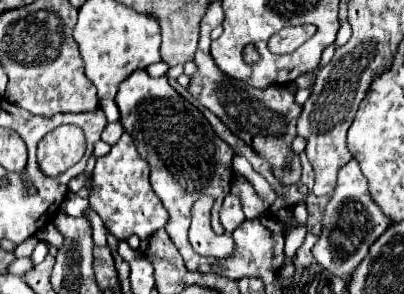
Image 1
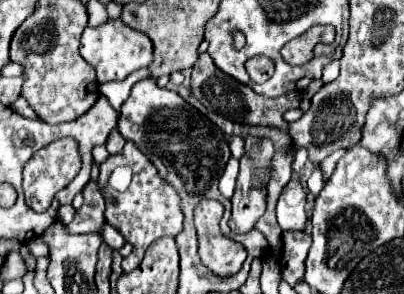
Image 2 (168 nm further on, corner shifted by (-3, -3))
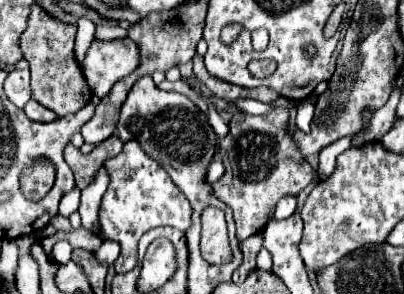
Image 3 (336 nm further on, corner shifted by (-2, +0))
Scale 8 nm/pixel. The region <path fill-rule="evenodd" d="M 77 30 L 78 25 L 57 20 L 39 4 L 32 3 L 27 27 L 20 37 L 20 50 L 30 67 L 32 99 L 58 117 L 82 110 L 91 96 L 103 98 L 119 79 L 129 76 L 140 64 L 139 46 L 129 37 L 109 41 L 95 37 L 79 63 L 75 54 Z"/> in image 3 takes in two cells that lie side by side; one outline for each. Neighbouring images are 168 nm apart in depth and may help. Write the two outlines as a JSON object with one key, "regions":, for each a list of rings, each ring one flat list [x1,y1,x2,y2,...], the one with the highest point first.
{"regions":[[[37,3,30,6,27,27,20,37,20,50,23,59,30,67,30,89,33,100,58,117,68,116,82,110,94,96,82,65,76,59,76,35,78,25,71,25,53,18]],[[131,38,92,39,81,63,94,95,103,98,119,79,129,76,140,64,139,46]]]}

